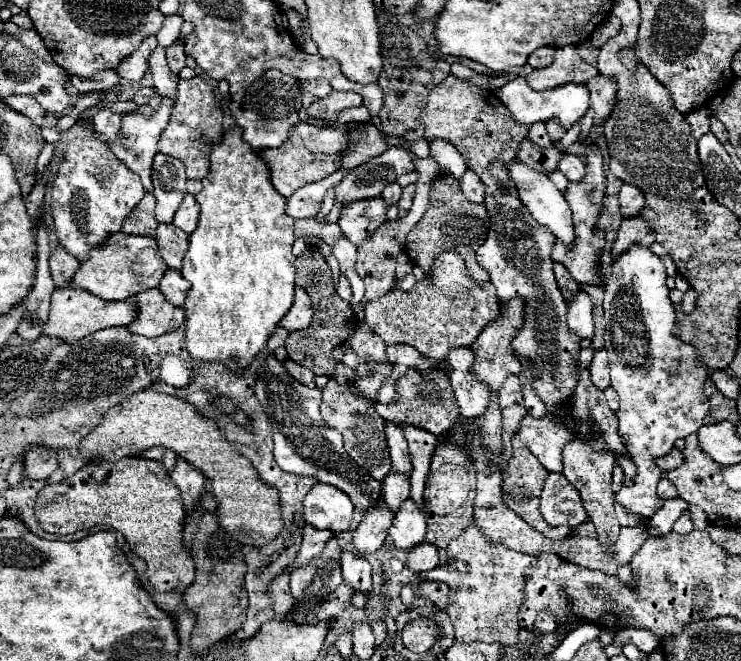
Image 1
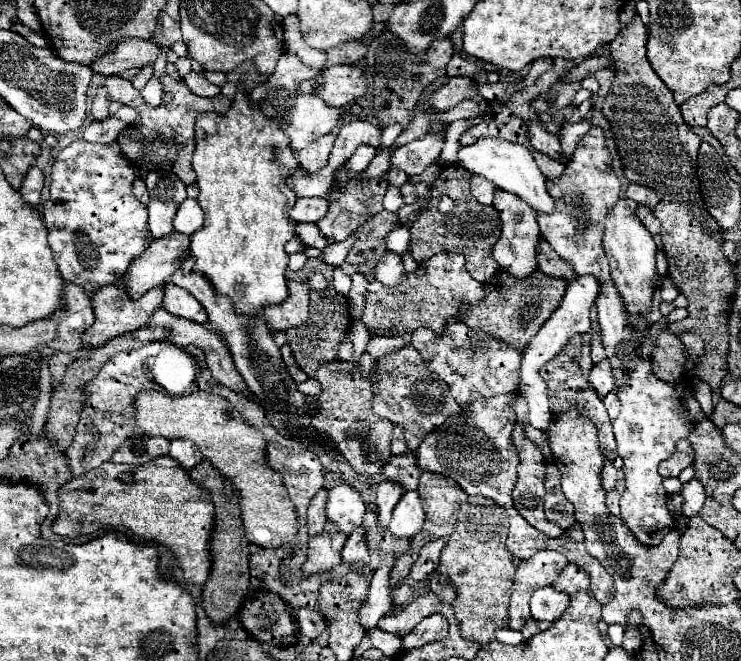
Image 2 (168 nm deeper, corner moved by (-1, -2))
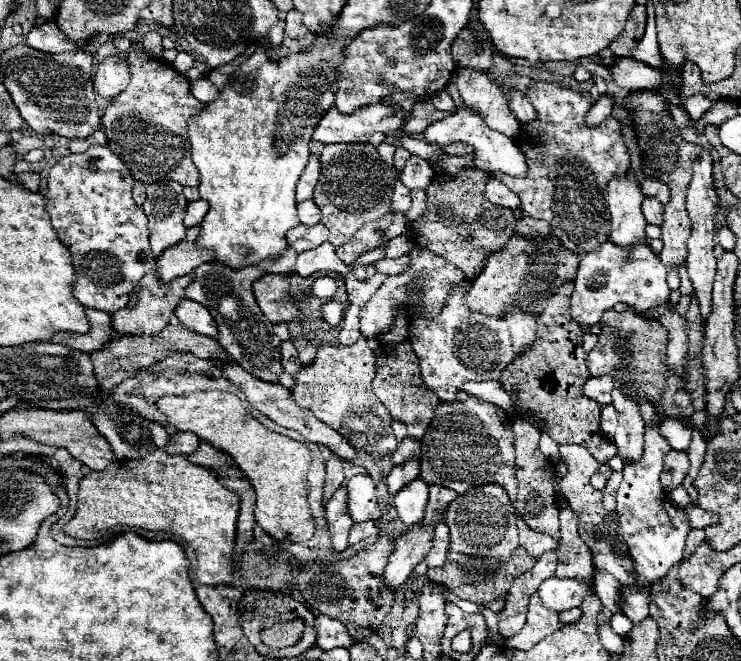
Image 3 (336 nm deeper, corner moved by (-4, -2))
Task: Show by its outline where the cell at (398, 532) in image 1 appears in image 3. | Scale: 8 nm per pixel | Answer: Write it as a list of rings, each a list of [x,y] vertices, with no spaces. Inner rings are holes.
[[[420,477],[404,485],[404,489],[400,489],[394,495],[398,515],[406,525],[416,525],[422,521],[426,503],[428,503],[428,483],[424,483]]]

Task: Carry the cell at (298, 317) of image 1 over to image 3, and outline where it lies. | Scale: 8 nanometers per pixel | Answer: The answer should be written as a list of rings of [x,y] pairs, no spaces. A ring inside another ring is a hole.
[[[264,275],[252,283],[254,297],[270,323],[286,323],[298,317],[296,301],[290,297],[286,275]]]

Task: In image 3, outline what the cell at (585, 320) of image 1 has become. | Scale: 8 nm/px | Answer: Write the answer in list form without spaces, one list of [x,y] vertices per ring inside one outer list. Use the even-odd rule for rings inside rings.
[[[604,241],[600,249],[594,249],[580,259],[580,267],[574,279],[574,293],[570,297],[572,319],[580,325],[600,323],[602,313],[612,309],[616,303],[624,303],[636,313],[648,313],[654,307],[666,303],[670,295],[666,273],[666,267],[648,243],[638,241],[636,245],[624,249],[612,241]]]

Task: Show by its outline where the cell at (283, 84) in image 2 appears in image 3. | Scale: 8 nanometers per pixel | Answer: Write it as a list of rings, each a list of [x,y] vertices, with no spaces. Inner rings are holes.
[[[368,105],[360,107],[352,115],[344,115],[338,109],[330,109],[320,125],[314,129],[312,139],[320,143],[368,143],[376,131],[394,133],[404,127],[406,113],[398,105]]]

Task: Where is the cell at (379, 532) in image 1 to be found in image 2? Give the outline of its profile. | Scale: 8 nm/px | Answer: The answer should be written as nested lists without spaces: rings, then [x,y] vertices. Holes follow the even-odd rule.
[[[383,481],[377,489],[377,517],[379,517],[379,527],[387,529],[391,521],[391,511],[395,509],[397,501],[401,499],[403,489],[401,485],[393,481]]]

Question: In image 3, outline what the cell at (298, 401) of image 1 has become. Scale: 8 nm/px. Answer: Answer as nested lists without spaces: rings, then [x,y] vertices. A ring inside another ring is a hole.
[[[288,247],[280,257],[276,257],[276,261],[262,261],[260,265],[244,269],[228,269],[218,261],[204,263],[192,273],[194,281],[186,287],[186,297],[196,303],[202,303],[210,311],[210,315],[214,315],[218,323],[218,343],[242,369],[246,369],[262,381],[278,381],[278,373],[284,367],[280,361],[280,339],[274,335],[272,323],[266,319],[258,303],[254,301],[252,281],[270,273],[270,269],[282,269],[284,275],[292,275],[296,257],[296,251]]]

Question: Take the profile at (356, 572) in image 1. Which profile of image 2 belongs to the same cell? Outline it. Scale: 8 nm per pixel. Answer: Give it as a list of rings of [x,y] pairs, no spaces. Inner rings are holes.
[[[361,527],[355,529],[355,531],[349,535],[349,539],[347,539],[347,543],[345,543],[343,551],[341,551],[341,557],[343,557],[345,563],[359,563],[359,565],[369,563],[369,553],[367,553],[367,545],[365,545],[365,535],[363,535],[363,529],[361,529]]]

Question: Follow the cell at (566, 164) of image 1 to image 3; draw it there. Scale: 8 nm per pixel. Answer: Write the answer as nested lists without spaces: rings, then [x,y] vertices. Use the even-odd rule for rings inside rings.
[[[510,89],[508,99],[510,99],[510,107],[520,123],[532,123],[536,119],[536,111],[524,93],[520,93],[518,89]]]

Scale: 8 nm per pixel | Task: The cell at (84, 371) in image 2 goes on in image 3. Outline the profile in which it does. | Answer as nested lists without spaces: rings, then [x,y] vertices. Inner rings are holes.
[[[166,325],[160,333],[156,335],[128,335],[128,337],[114,337],[108,345],[104,345],[100,351],[92,353],[92,365],[96,371],[96,379],[100,383],[102,389],[110,389],[118,383],[122,383],[126,377],[134,377],[138,371],[164,361],[170,353],[192,353],[200,359],[208,359],[208,361],[228,361],[234,363],[228,353],[224,353],[224,349],[220,349],[220,343],[212,337],[206,335],[198,335],[192,333],[190,329],[186,329],[184,325]]]

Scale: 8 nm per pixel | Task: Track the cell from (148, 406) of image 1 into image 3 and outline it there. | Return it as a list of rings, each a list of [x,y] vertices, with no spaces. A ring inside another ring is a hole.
[[[198,391],[198,393],[190,393],[190,395],[166,395],[158,401],[158,409],[168,417],[168,423],[174,425],[178,431],[192,431],[196,433],[200,439],[210,441],[214,447],[222,449],[224,453],[232,455],[232,459],[238,463],[238,467],[246,473],[246,477],[250,477],[250,483],[256,489],[256,523],[272,537],[284,541],[306,541],[314,535],[316,525],[314,525],[314,517],[308,505],[308,469],[312,465],[312,453],[310,449],[300,443],[294,441],[286,435],[274,433],[270,429],[266,429],[256,417],[252,417],[252,413],[248,411],[246,403],[234,395],[234,393],[224,393],[224,391]]]

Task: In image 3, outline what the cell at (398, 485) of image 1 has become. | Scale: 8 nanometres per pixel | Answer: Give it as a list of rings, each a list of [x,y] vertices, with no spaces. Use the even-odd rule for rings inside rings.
[[[406,437],[400,441],[396,451],[392,451],[392,461],[394,465],[402,465],[418,455],[420,455],[420,441],[416,441],[414,437]]]

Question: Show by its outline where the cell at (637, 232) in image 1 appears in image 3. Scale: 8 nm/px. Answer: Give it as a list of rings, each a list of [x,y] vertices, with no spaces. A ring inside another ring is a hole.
[[[646,197],[644,199],[642,213],[644,213],[644,217],[646,217],[648,223],[662,225],[662,211],[664,211],[664,205],[660,205],[660,201],[656,201],[654,197]]]

